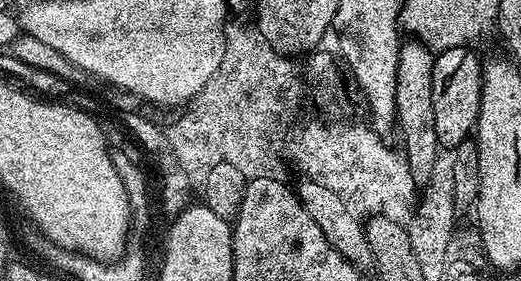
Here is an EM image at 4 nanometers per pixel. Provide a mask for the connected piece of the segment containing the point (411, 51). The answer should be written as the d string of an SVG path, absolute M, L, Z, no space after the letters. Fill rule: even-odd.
M406 41L398 49L396 69L396 124L397 134L402 135L401 150L404 152L416 183L426 182L436 174L439 166L440 144L436 137L436 109L432 109L432 73L434 72L435 52L417 41Z

